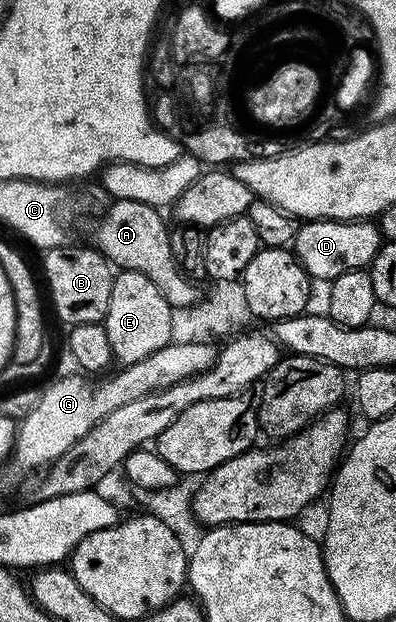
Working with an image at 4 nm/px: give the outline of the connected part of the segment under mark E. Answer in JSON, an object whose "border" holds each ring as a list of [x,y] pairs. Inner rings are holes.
{"border":[[[118,271],[113,277],[111,302],[107,302],[107,314],[103,321],[107,338],[111,338],[114,361],[118,365],[128,366],[166,348],[172,338],[173,309],[149,277],[143,273]]]}

